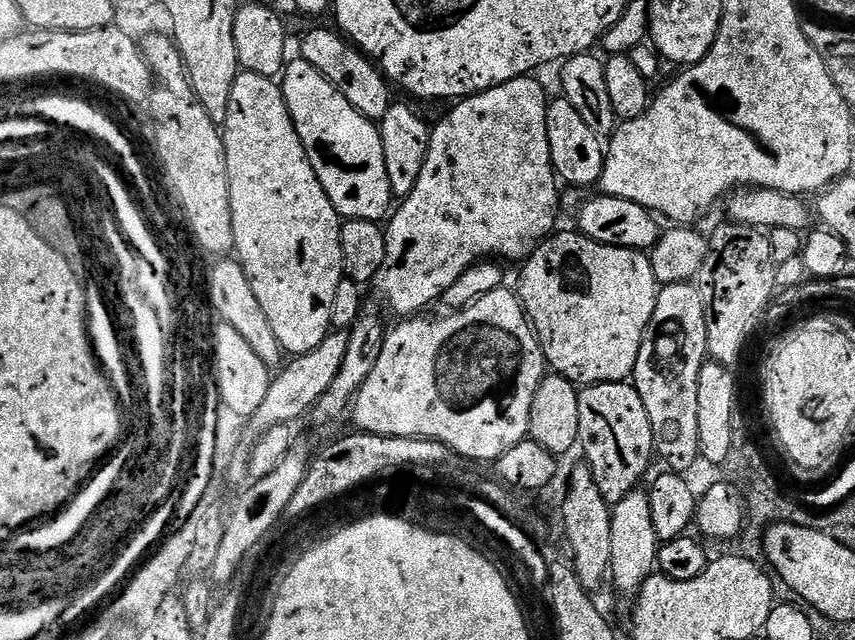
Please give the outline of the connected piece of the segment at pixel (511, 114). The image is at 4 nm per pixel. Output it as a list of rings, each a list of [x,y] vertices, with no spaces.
[[[519,76],[496,88],[465,96],[445,120],[438,121],[431,129],[418,186],[399,201],[400,209],[398,204],[384,228],[386,262],[378,285],[381,298],[388,303],[390,311],[397,312],[397,317],[412,318],[423,313],[420,311],[445,296],[448,288],[454,286],[470,266],[485,258],[523,262],[531,256],[537,242],[553,235],[560,192],[556,189],[558,177],[550,158],[550,138],[546,134],[550,96],[532,79],[536,78]]]

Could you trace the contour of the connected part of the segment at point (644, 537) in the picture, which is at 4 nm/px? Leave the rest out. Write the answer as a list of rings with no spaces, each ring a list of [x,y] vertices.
[[[637,490],[626,494],[622,502],[611,505],[610,584],[628,598],[635,597],[649,576],[657,571],[656,555],[660,553],[662,541],[654,530],[654,514],[650,514],[648,497],[647,491]]]

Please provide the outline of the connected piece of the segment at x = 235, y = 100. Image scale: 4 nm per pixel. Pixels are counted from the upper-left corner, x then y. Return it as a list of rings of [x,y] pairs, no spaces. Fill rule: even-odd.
[[[241,71],[234,82],[234,90],[230,90],[230,110],[226,110],[222,135],[235,255],[253,286],[254,295],[281,349],[293,357],[301,356],[322,346],[324,339],[333,331],[334,294],[346,279],[340,241],[342,218],[334,210],[326,190],[322,190],[322,182],[318,182],[318,174],[314,174],[310,158],[306,158],[302,138],[298,138],[298,130],[294,130],[294,122],[286,106],[284,89],[273,77]]]

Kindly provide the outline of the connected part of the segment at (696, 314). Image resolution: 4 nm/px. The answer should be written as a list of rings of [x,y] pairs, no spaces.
[[[695,283],[666,284],[657,291],[654,318],[644,335],[642,350],[638,350],[638,371],[634,387],[650,414],[650,430],[654,434],[654,452],[665,460],[667,467],[677,474],[688,474],[701,459],[698,442],[698,374],[706,363],[708,339],[706,338],[706,310],[704,299]]]

